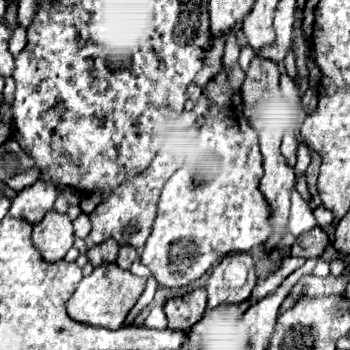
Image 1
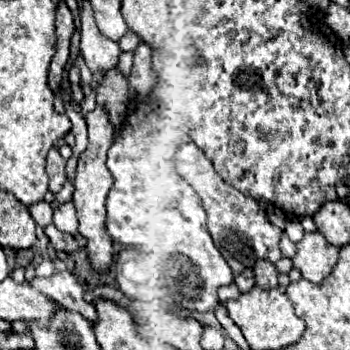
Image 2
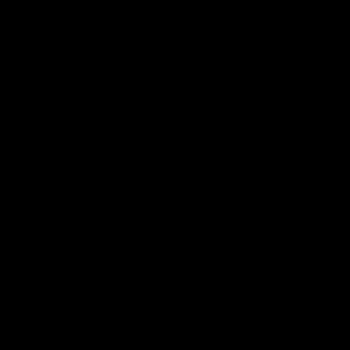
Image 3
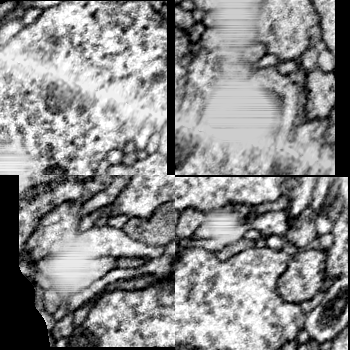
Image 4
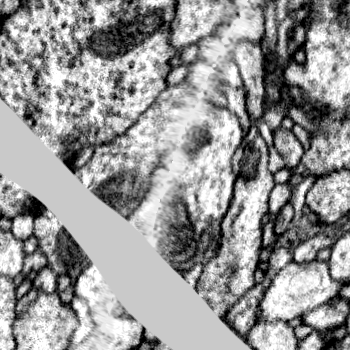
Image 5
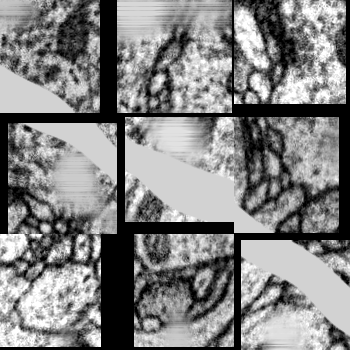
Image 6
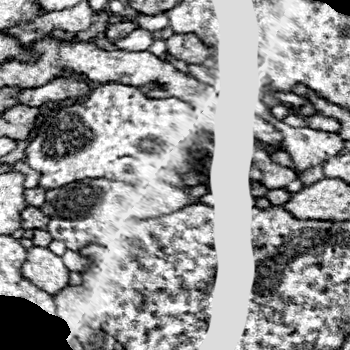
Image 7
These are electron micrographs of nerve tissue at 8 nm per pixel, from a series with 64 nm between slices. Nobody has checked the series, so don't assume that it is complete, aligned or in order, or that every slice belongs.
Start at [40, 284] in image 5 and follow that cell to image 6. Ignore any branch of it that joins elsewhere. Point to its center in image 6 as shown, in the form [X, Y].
[61, 252]

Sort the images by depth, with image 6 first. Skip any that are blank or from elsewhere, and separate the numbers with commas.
6, 4, 1, 2, 7, 5

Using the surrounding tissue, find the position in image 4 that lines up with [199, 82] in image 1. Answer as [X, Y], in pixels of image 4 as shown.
[107, 170]

